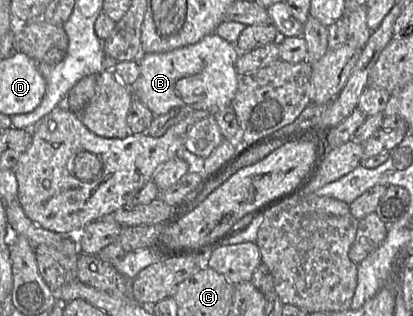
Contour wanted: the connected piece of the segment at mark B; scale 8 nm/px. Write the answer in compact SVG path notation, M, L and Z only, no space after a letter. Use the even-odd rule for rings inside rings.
M216 33L204 36L194 44L163 53L142 53L138 58L140 76L132 84L134 98L140 100L154 116L163 115L178 106L204 110L210 114L231 106L239 75L235 63L240 51Z

